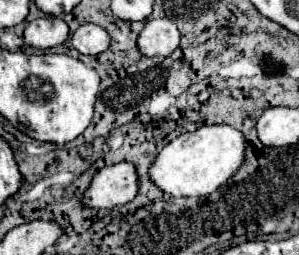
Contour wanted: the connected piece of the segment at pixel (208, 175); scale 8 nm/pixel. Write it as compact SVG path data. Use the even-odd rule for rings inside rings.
M205 125L173 139L149 167L151 181L173 197L205 197L219 189L243 163L245 137L231 125Z

